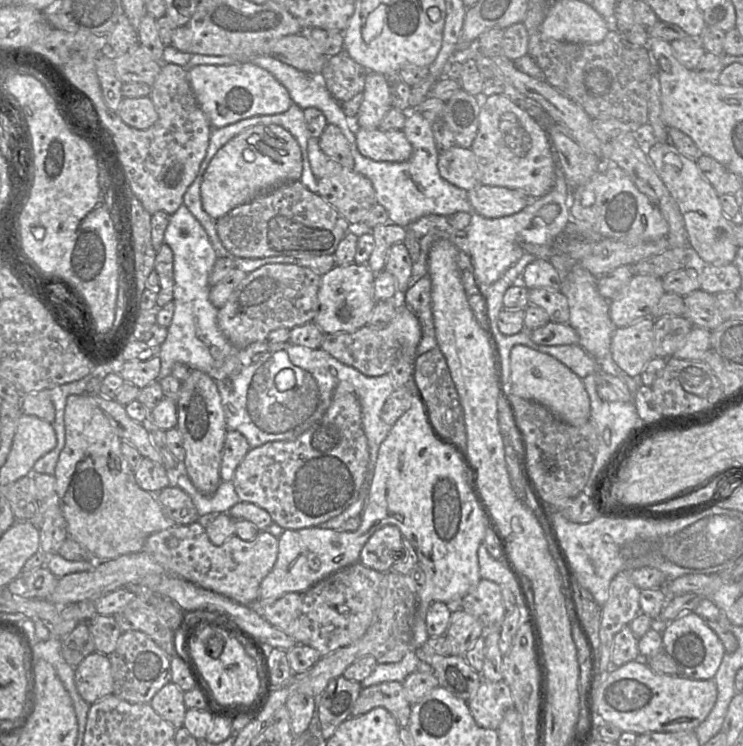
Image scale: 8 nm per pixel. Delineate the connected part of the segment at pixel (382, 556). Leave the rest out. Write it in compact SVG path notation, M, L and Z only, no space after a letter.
M386 525L377 530L364 545L359 563L386 573L403 556L406 541L398 527Z

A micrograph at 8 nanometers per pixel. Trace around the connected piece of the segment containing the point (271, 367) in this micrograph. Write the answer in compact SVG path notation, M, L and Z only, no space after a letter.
M182 204L170 215L164 243L173 251L172 302L175 310L167 327L167 337L160 345L159 378L171 375L176 363L207 373L217 385L228 429L240 432L251 448L299 437L322 418L338 384L347 382L361 406L362 427L369 447L369 466L357 501L319 527L338 530L349 518L360 516L367 504L379 447L390 429L381 419L381 411L395 390L391 376L364 375L321 348L309 349L291 342L272 343L266 340L252 343L243 349L235 347L221 332L218 309L209 299L209 276L218 255L205 229L185 205Z

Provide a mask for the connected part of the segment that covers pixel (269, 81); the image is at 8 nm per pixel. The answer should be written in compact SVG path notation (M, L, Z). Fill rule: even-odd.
M250 62L194 66L188 71L188 78L212 128L224 127L254 116L284 113L293 104L288 90L270 72Z

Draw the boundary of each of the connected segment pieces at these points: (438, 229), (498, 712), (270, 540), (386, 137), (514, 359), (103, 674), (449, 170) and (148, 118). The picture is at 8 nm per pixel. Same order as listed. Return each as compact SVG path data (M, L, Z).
M428 215L417 221L412 222L406 227L407 234L403 241L412 260L412 273L410 277L410 286L427 275L427 258L432 245L440 240L447 239L459 251L468 252L468 234L466 230L458 230L454 228L445 216Z
M484 680L467 704L476 723L493 730L499 727L506 713L514 709L510 688L504 681Z
M195 522L175 525L150 535L142 551L147 552L168 574L248 606L258 600L260 584L277 560L278 546L278 538L264 531L251 541L244 541L234 534L222 545L214 545L205 527Z
M358 128L356 142L359 152L374 161L401 163L413 154L413 147L403 130Z
M518 345L510 354L510 392L542 404L559 420L573 426L589 421L590 400L583 380L556 358Z
M94 651L74 670L77 691L88 704L113 694L113 677L108 655Z
M456 144L439 154L438 170L447 182L466 191L479 186L476 159L470 148L462 148Z
M149 96L123 98L117 111L119 117L128 126L145 130L158 119L158 114Z

